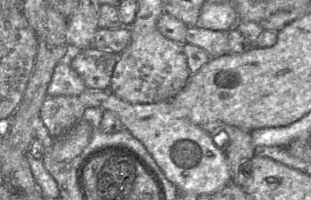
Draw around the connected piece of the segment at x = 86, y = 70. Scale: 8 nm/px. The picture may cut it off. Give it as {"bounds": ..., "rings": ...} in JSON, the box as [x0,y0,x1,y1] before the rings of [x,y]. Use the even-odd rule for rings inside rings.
{"bounds":[70,46,119,90],"rings":[[[89,46],[72,51],[70,66],[81,76],[87,88],[109,90],[119,54]]]}

